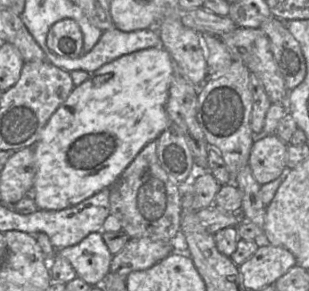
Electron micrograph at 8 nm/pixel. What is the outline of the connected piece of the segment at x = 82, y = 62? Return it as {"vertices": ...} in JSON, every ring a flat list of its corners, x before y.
{"vertices":[[116,27,103,31,97,44,85,55,75,59,56,55,49,48,42,50,46,60,68,72,84,70,90,74,103,65,123,56,147,48,159,47,160,39,156,27,124,32]]}

